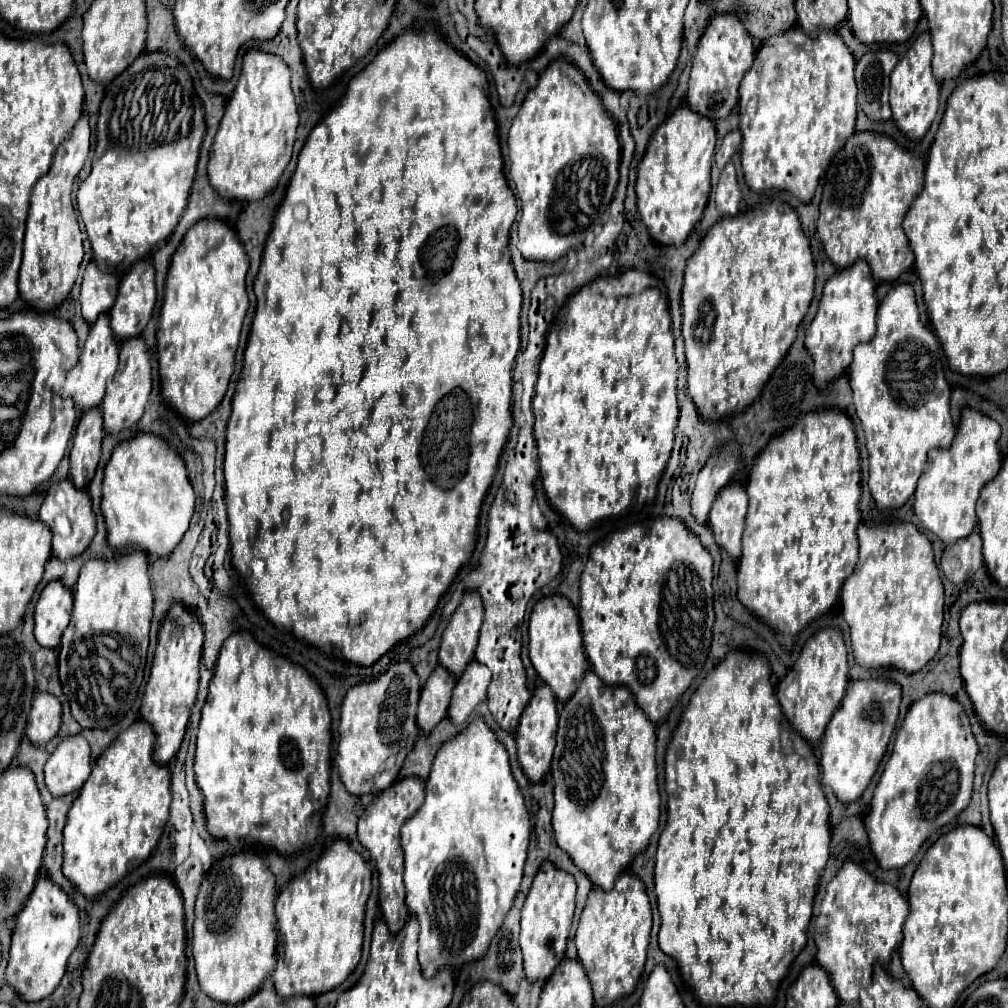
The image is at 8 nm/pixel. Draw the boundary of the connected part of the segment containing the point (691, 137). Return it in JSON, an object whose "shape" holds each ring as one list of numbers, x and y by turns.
{"shape":[[688,106,676,108,652,134,646,154,638,166,636,196,638,212,650,236,662,244,682,244,696,222,710,194,710,166,716,146,716,126]]}

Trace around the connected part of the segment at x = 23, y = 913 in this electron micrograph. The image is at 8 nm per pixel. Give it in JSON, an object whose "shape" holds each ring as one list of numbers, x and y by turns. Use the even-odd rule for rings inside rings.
{"shape":[[40,874,36,880,36,886,30,894,30,900,24,904,24,908,16,916,16,926,12,932,12,946,10,946,10,960,6,968,6,982,16,988,16,992,30,1002,38,1002,42,998,48,998,54,988,60,984,68,958,76,950,76,944,80,940,80,914,76,912,76,904,72,904,72,898,62,888,56,888,48,876]]}

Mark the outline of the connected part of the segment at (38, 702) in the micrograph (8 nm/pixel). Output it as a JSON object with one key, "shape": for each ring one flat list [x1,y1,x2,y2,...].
{"shape":[[38,692,26,724,26,736,34,744,46,744,60,728,62,706,50,692]]}

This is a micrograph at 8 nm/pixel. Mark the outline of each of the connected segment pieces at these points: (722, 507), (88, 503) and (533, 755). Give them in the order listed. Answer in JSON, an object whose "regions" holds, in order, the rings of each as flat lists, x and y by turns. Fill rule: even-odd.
{"regions":[[[730,482,716,496,708,524,714,530,714,538,718,546,726,548,728,554,738,560,740,558,740,540,744,532,744,520,748,512,748,496,742,484]],[[64,478,48,488,38,518,50,526,52,536,54,536,52,552,54,552,54,556,58,556,62,560,82,554,84,548,88,548,88,544,92,542,92,538,96,534,96,516,92,510,92,500,90,500,88,492,76,488,70,478]],[[548,684,536,686,528,708,524,708,524,716,520,716,520,724,516,728,516,744,518,744,518,760,522,770,532,782,540,782,544,774,550,770,552,752,556,744,556,722,558,722,558,710,556,710,556,696,548,688]]]}

